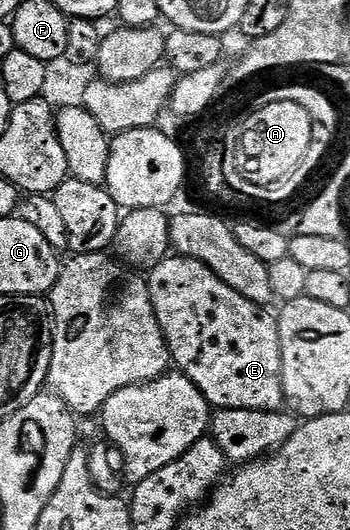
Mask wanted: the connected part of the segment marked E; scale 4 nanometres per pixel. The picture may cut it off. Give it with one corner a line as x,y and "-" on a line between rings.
178,253
163,259
149,271
147,287
151,291
161,333
171,351
172,364
191,378
212,408
278,411
284,406
279,321
274,314
267,312
266,306
241,297
241,293
229,289
229,285
225,285
225,281
201,261
186,259

